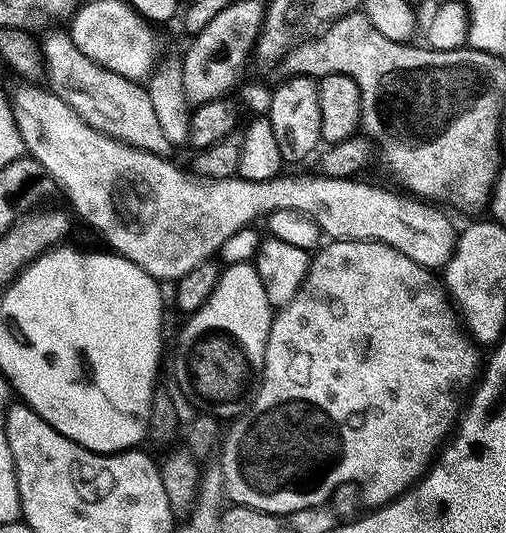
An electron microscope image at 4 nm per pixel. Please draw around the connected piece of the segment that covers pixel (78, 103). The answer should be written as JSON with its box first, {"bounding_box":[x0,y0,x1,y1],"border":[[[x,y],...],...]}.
{"bounding_box":[42,29,170,155],"border":[[[64,29],[52,31],[45,37],[44,43],[42,41],[42,56],[47,86],[59,99],[69,103],[91,127],[106,133],[111,139],[128,143],[131,147],[155,155],[169,154],[170,146],[158,125],[147,86],[119,76],[83,56],[71,40],[69,32]]]}

